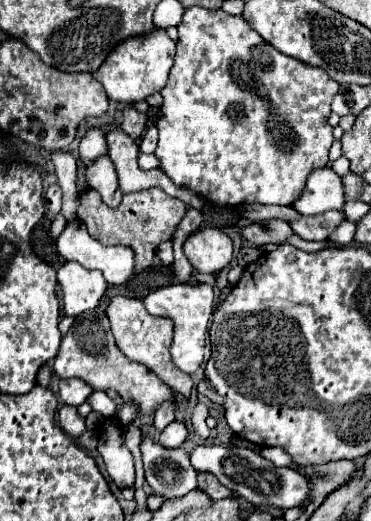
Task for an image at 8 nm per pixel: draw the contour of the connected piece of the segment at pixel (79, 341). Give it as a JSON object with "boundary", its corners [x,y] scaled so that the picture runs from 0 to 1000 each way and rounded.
{"boundary":[[[243,595],[199,610],[194,630],[167,649],[140,706],[162,726],[216,726],[264,749],[313,749],[329,760],[329,768],[367,768],[377,775],[377,798],[415,795],[442,768],[469,768],[464,749],[442,733],[431,733],[420,718],[410,718],[394,702],[345,691],[318,672],[296,637],[291,607],[275,595]]]}

